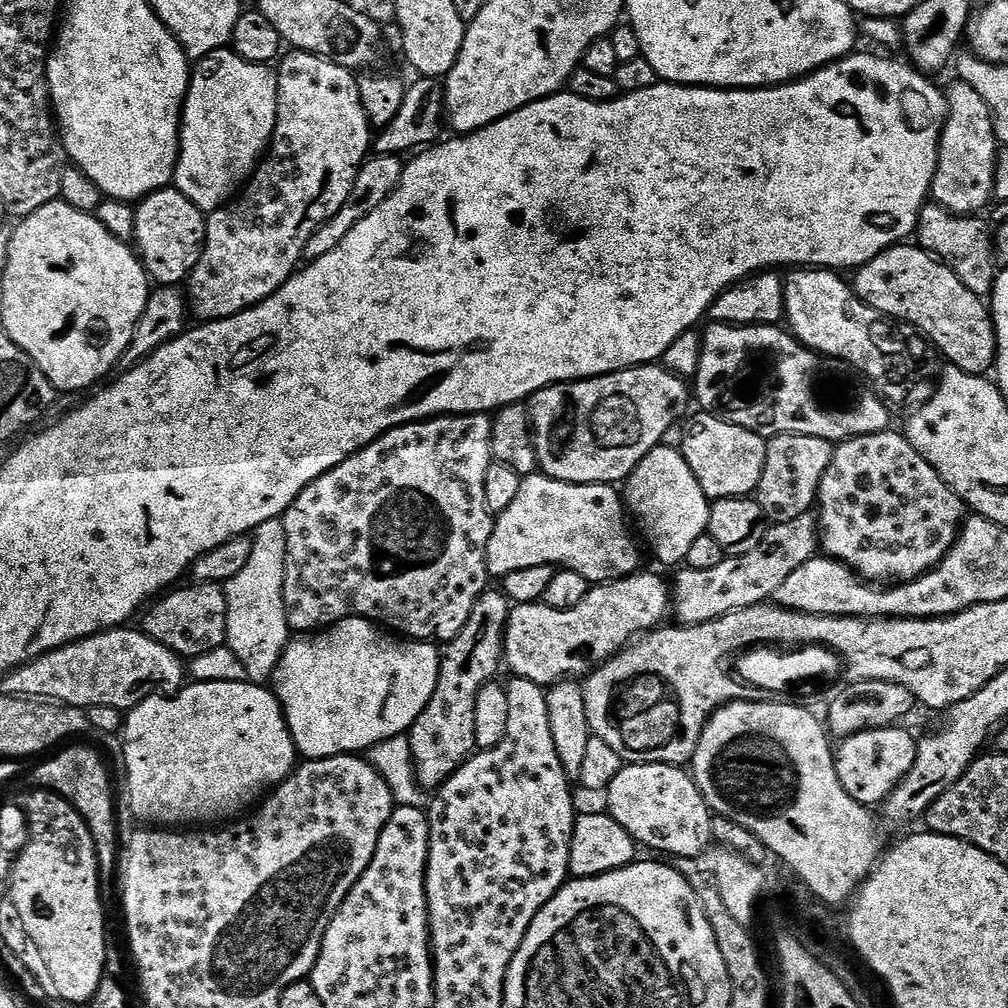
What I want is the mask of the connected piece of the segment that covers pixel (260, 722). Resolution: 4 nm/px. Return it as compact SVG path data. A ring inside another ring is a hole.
M243 680L238 682L206 682L205 684L192 682L175 694L147 696L144 701L127 713L122 729L123 736L124 768L128 771L128 804L132 807L133 814L138 819L145 820L148 823L145 825L148 826L212 826L217 822L231 821L244 814L239 814L239 812L246 811L248 807L251 809L261 797L284 781L298 763L296 743L292 741L284 711L275 691L271 687Z

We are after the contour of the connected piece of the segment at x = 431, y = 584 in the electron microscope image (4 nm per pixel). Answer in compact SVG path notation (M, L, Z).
M466 412L462 416L433 416L427 420L415 420L412 424L403 424L397 428L391 428L389 432L384 432L372 444L368 444L361 452L356 452L346 462L331 468L322 478L310 482L302 494L298 494L296 501L289 506L288 511L284 513L284 529L286 530L286 574L284 575L284 609L288 619L289 629L296 634L311 634L317 630L331 628L340 620L345 620L347 616L362 616L366 620L375 622L393 633L399 634L404 638L413 640L423 640L425 642L447 642L460 633L462 626L466 626L466 618L470 618L470 610L474 610L474 602L489 587L490 577L488 575L488 563L486 562L486 550L490 542L492 525L494 523L494 513L486 506L486 470L494 463L492 459L492 416L483 412Z

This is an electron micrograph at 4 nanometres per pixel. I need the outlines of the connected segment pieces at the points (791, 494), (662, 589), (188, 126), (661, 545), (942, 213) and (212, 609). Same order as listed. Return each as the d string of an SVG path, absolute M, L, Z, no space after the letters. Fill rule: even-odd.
M781 432L779 436L771 437L767 446L762 478L754 493L758 506L762 506L764 516L772 524L781 524L799 516L809 515L816 504L822 474L826 474L826 466L830 466L833 441L806 434Z
M638 570L632 576L613 580L610 584L589 587L586 598L570 610L558 610L549 604L518 604L509 611L504 631L504 658L513 677L521 676L541 686L557 684L565 678L584 678L593 668L628 647L629 643L645 632L651 632L670 612L670 584L652 572Z
M231 47L195 61L180 122L176 189L205 214L225 207L256 171L264 147L271 145L277 106L276 72L269 65L250 62Z
M669 446L656 447L639 463L625 483L624 501L638 518L655 556L662 563L677 567L687 559L691 543L707 533L712 504L683 453Z
M929 202L920 211L918 225L919 247L938 260L943 260L949 268L958 274L960 281L965 284L975 296L991 297L992 288L996 284L998 265L996 262L996 241L994 228L987 219L979 215L956 216L955 213L937 204Z
M192 582L189 585L189 588L173 587L143 613L143 616L145 615L144 624L142 624L144 633L181 658L201 656L215 648L223 648L228 638L226 634L228 611L223 587L218 584L199 582Z

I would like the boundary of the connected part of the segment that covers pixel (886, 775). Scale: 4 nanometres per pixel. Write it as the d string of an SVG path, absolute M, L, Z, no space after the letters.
M904 726L891 728L871 728L853 736L845 736L835 749L838 782L859 804L880 806L902 782L902 778L914 766L917 737L911 736Z

